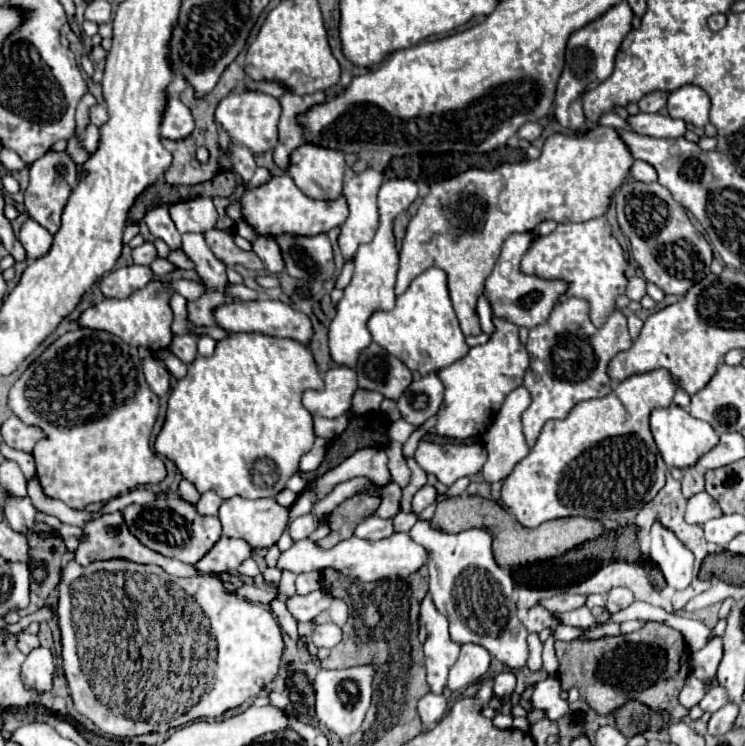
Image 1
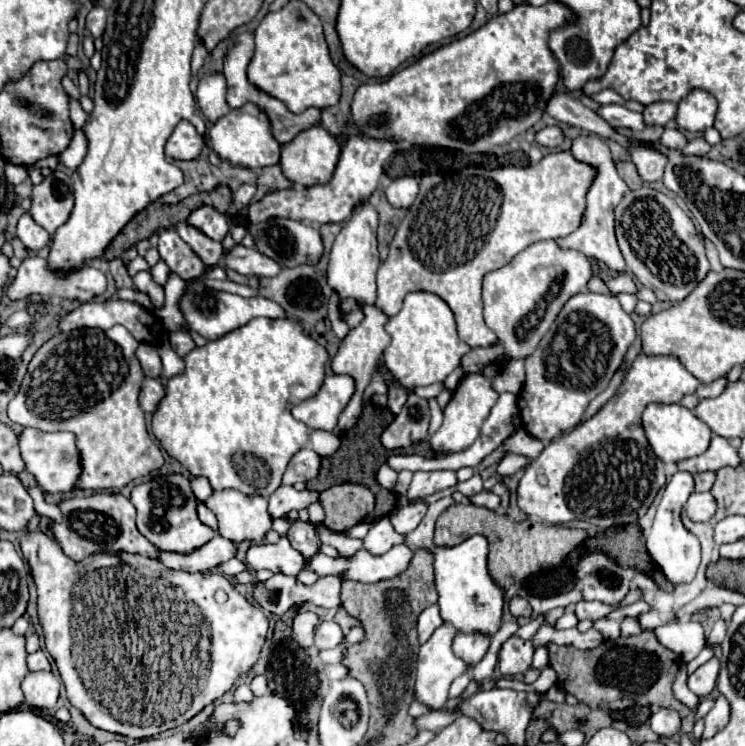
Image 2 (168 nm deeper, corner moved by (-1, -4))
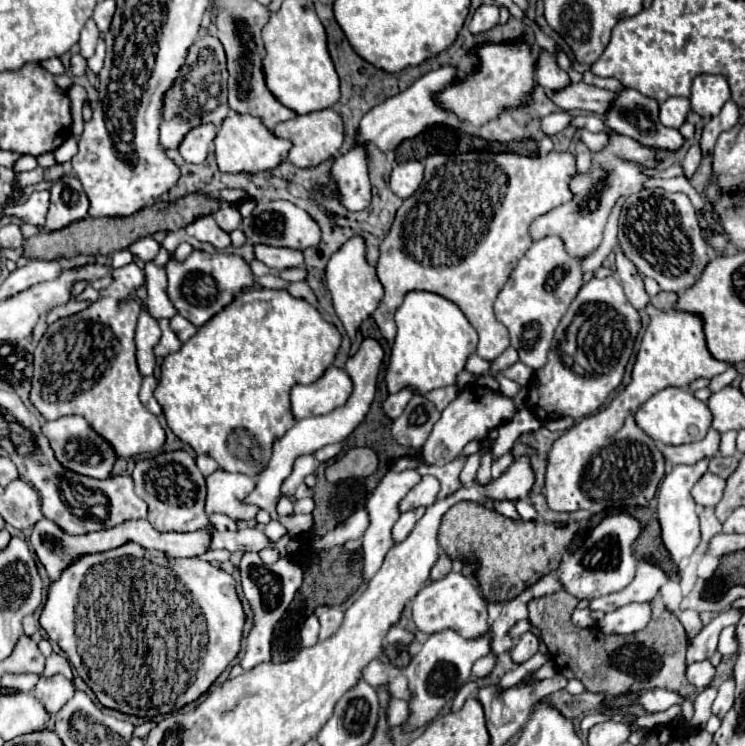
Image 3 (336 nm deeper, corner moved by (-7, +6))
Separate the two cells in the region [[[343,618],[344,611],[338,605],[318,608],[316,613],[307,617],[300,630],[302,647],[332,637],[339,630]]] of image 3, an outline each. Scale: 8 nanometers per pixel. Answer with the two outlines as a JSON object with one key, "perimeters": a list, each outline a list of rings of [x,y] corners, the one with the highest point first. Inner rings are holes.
{"perimeters":[[[[338,605],[324,606],[318,608],[316,616],[320,623],[318,641],[323,641],[337,633],[344,618],[344,611]]],[[[316,613],[307,617],[300,630],[302,647],[310,647],[316,644],[319,637],[320,623]]]]}

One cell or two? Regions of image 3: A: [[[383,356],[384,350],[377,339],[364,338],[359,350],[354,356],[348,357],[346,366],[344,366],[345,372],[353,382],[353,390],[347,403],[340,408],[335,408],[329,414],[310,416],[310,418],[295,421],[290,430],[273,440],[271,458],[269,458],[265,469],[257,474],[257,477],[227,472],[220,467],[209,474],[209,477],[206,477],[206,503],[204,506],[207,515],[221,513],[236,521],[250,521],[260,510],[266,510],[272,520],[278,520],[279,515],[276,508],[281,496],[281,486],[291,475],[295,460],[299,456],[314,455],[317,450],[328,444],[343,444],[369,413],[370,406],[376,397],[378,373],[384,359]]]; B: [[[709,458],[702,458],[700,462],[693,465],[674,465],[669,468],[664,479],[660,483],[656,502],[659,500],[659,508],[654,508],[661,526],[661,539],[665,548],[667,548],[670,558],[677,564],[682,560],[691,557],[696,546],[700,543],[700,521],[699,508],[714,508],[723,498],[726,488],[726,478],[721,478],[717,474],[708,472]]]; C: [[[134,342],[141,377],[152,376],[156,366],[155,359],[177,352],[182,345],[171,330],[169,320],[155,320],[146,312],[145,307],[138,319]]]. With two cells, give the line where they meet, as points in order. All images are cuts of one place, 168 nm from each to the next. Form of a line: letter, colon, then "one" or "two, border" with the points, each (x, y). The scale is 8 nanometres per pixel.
A: two, border (256, 477), (254, 487), (243, 501), (260, 509)
B: two, border (707, 472), (690, 488), (690, 495), (699, 507)
C: two, border (158, 321), (161, 335), (153, 346), (153, 353), (156, 357)

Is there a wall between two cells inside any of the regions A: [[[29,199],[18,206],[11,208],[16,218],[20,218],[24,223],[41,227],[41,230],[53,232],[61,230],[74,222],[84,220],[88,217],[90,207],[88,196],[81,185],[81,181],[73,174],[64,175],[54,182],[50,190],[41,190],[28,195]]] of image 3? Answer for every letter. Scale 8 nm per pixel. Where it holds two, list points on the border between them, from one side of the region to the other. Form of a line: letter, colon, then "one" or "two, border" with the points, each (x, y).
A: two, border (50, 190), (49, 204), (41, 228)

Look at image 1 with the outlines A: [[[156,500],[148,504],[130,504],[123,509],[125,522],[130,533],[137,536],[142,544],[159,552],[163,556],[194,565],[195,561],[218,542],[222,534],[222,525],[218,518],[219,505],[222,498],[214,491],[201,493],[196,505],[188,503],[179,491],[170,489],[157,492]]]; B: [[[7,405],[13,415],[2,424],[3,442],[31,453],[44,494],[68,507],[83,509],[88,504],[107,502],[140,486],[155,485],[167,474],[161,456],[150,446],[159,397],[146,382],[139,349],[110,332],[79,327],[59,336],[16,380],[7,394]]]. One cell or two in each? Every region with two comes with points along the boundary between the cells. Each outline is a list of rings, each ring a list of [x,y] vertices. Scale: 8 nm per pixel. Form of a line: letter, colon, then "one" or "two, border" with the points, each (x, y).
A: two, border (195, 505), (195, 509), (201, 515), (217, 515)
B: two, border (13, 415), (25, 423), (37, 425), (46, 435), (33, 447), (32, 453)

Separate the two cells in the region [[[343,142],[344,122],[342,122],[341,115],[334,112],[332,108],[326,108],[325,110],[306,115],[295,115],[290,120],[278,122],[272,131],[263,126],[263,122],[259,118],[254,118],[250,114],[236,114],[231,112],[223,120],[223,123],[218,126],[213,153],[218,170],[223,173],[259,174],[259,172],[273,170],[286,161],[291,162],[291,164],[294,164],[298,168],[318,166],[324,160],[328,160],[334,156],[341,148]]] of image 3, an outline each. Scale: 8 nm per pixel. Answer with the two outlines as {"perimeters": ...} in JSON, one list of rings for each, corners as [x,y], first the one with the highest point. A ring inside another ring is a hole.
{"perimeters":[[[[332,108],[306,115],[295,115],[290,120],[278,122],[272,130],[279,139],[289,140],[293,146],[288,153],[288,162],[298,168],[311,168],[318,166],[324,160],[334,156],[344,142],[344,122],[341,115]]],[[[231,112],[218,126],[217,137],[213,145],[214,158],[218,170],[228,174],[259,174],[273,170],[288,161],[288,153],[293,146],[289,140],[279,139],[259,118],[250,114]]]]}

